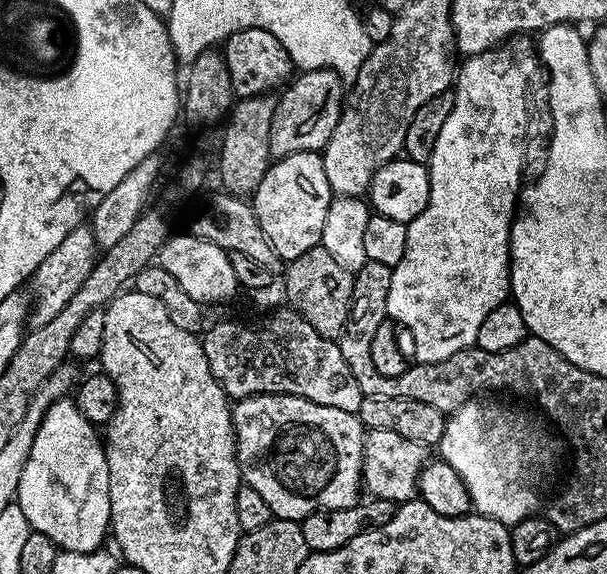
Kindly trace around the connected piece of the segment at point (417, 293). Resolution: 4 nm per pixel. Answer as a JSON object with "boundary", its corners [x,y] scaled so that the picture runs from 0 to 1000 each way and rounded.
{"boundary":[[[870,61],[839,64],[835,71],[829,73],[829,77],[825,77],[822,84],[815,87],[815,91],[776,94],[776,98],[766,105],[771,108],[768,108],[766,113],[763,108],[763,111],[753,118],[748,146],[741,157],[748,166],[748,186],[741,193],[740,204],[735,207],[735,216],[728,221],[728,230],[722,233],[722,242],[715,249],[715,270],[708,270],[708,277],[705,279],[703,286],[705,310],[708,312],[708,340],[705,341],[705,357],[697,368],[690,371],[690,375],[687,375],[687,378],[684,378],[682,383],[671,387],[672,408],[669,409],[669,444],[661,451],[661,455],[656,456],[656,460],[651,462],[646,470],[643,507],[639,509],[639,552],[651,559],[654,568],[657,568],[657,571],[664,575],[667,582],[672,578],[674,584],[679,585],[679,608],[675,601],[675,615],[680,624],[685,620],[684,627],[690,631],[690,634],[700,636],[702,632],[722,632],[728,625],[741,625],[741,618],[755,618],[755,611],[779,606],[779,603],[784,599],[784,592],[787,591],[787,570],[794,570],[794,556],[801,556],[801,549],[807,549],[807,542],[814,542],[814,535],[832,530],[832,526],[839,523],[840,449],[837,446],[837,432],[840,430],[840,416],[843,415],[843,387],[853,369],[853,352],[860,343],[860,321],[857,322],[857,314],[860,314],[863,308],[863,293],[868,291],[870,279],[873,279],[883,265],[888,268],[891,261],[898,258],[900,247],[909,230],[909,202],[903,192],[903,131],[896,115],[890,111],[885,80],[880,77],[878,66],[876,71],[873,66],[875,63]]]}

